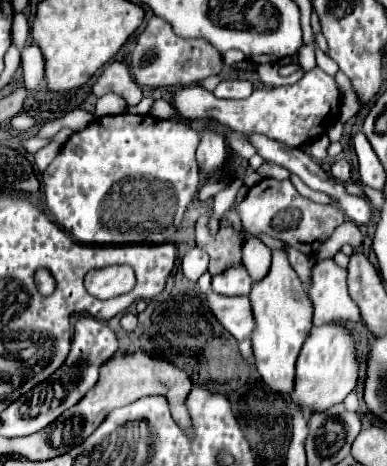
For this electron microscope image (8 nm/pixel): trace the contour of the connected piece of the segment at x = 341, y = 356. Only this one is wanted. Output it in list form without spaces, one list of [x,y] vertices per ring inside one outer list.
[[[326,324],[320,328],[312,328],[310,338],[304,342],[296,362],[296,378],[292,390],[292,402],[302,408],[306,414],[324,412],[336,404],[340,404],[356,386],[358,380],[358,364],[354,358],[356,340],[340,326]]]

